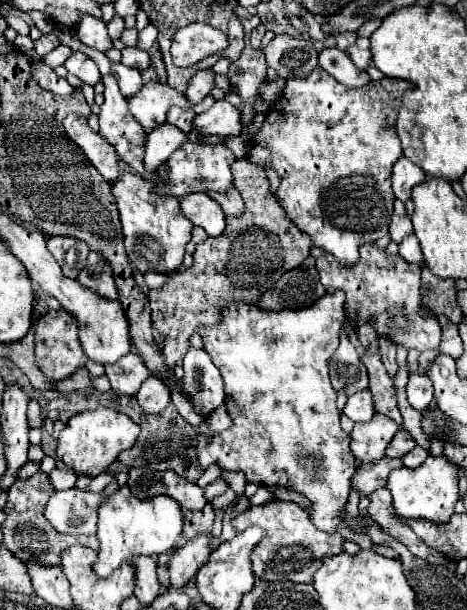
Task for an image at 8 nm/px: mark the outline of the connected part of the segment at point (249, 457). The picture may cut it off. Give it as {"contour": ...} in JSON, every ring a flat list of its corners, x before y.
{"contour":[[327,293,325,297,315,301,311,307,297,309,297,311,291,311,291,309,265,311,265,309,259,309,255,305,247,305,247,303,229,303,223,309,223,319,221,319,219,325,205,327,205,329,197,331,203,337,203,341,205,341,205,351,211,355,213,363,221,371,221,377,225,381,225,407,227,407,227,411,233,417,233,427,229,431,215,433,211,441,207,441,203,435,197,435,197,457,199,457,199,463,203,467,209,467,211,463,217,463,217,465,221,465,227,471,243,471,245,479,249,483,257,483,257,485,283,485,283,487,291,487,291,489,303,493,313,503,311,521,317,525,317,529,323,529,327,533,335,533,337,521,343,521,353,531,365,533,365,525,367,525,365,517,357,517,355,521,347,521,345,519,345,509,343,507,345,507,349,491,351,491,351,477,355,473,355,457,349,451,349,435,339,427,339,415,341,413,339,413,339,409,335,405,335,397,337,395,335,395,335,389,331,387,331,381,329,381,329,359,337,351,339,331,341,331,341,327,345,323,345,307,343,305,345,305,345,293]]}

